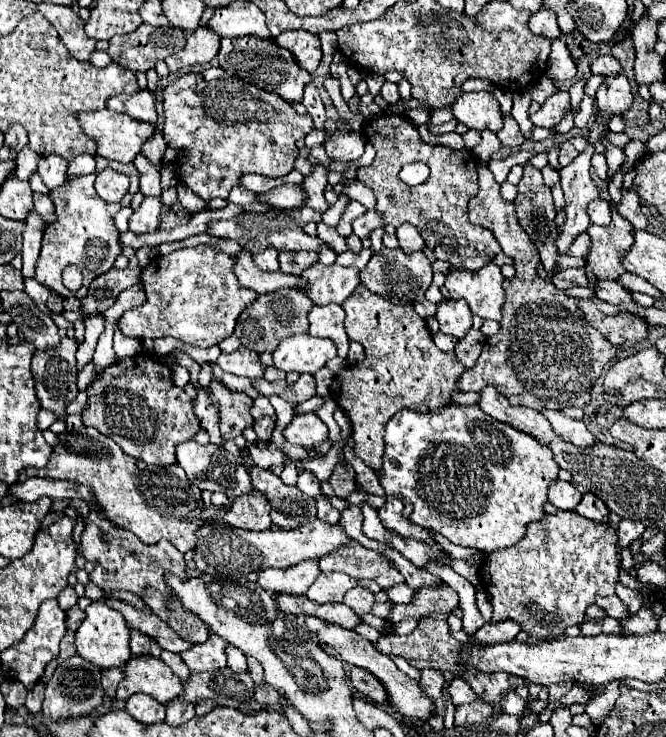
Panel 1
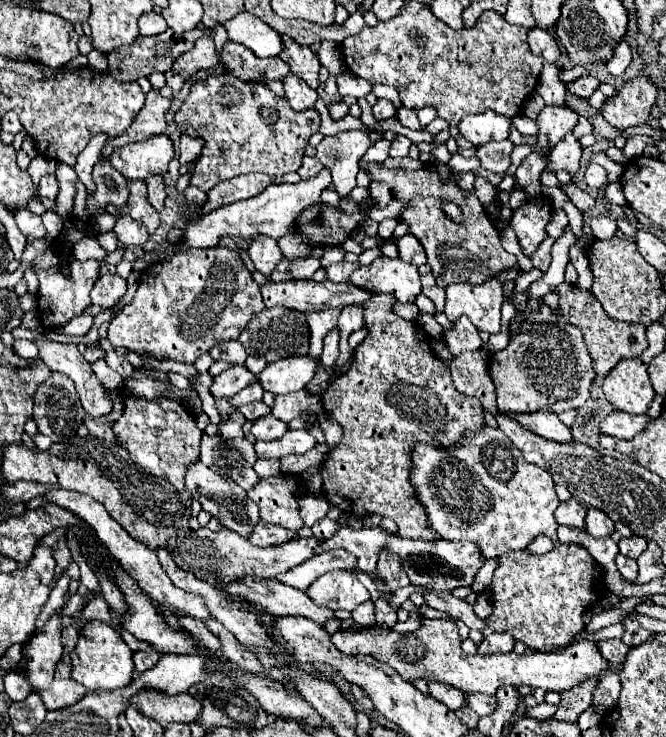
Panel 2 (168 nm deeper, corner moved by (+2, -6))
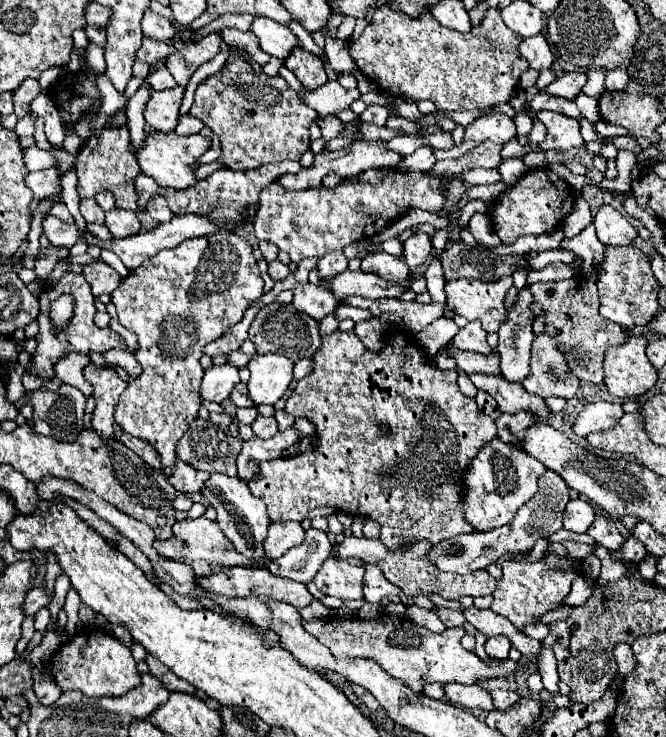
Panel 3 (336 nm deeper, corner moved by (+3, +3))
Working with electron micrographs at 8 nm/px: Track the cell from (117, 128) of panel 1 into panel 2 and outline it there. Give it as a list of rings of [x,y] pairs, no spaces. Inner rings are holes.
[[[158,134],[146,140],[120,146],[110,154],[110,164],[130,180],[144,180],[148,174],[166,174],[172,158],[172,142],[168,136]]]

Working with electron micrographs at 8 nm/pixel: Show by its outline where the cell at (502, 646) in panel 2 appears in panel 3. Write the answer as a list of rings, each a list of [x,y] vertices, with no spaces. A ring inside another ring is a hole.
[[[489,637],[485,643],[485,649],[491,659],[507,659],[511,643],[505,637]]]

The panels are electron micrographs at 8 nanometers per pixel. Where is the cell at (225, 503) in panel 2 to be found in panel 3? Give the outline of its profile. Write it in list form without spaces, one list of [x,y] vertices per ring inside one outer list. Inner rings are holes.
[[[213,473],[201,493],[215,507],[217,523],[221,531],[225,533],[225,537],[233,543],[235,551],[249,559],[247,567],[265,567],[267,557],[263,551],[263,543],[265,543],[267,529],[269,529],[269,515],[267,515],[265,503],[257,499],[255,495],[251,495],[247,483],[243,483],[239,477],[229,477],[223,473]]]

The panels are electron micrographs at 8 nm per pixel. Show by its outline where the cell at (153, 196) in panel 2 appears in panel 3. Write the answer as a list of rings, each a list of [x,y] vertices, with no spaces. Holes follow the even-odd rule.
[[[155,195],[149,205],[147,205],[147,213],[157,221],[157,223],[167,223],[169,219],[173,219],[173,213],[169,211],[167,203],[165,203],[165,197],[161,195]]]

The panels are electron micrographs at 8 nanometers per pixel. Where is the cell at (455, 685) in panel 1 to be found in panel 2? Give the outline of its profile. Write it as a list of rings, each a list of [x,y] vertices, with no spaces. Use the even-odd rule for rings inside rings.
[[[468,694],[466,704],[468,704],[468,708],[472,708],[478,716],[486,716],[486,714],[490,714],[490,712],[494,710],[496,700],[494,700],[494,696],[486,696],[486,694],[474,694],[474,696]]]

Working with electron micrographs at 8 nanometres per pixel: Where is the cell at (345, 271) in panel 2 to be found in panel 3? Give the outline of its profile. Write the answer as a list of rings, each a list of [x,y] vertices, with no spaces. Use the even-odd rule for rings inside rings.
[[[341,251],[327,253],[317,261],[319,279],[333,279],[335,275],[339,275],[345,269],[347,269],[347,257]]]

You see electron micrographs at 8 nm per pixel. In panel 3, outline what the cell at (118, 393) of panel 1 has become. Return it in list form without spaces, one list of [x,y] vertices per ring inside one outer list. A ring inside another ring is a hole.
[[[177,459],[175,473],[171,477],[167,477],[167,479],[177,491],[193,493],[193,491],[201,491],[201,487],[205,487],[205,479],[209,479],[209,473],[207,471],[197,471],[191,465]]]

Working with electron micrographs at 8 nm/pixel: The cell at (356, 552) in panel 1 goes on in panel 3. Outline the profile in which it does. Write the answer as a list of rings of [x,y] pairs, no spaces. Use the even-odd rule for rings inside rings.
[[[335,331],[331,335],[323,337],[323,343],[319,347],[319,351],[313,355],[313,371],[311,375],[307,375],[305,379],[301,379],[295,387],[295,391],[291,393],[291,397],[285,403],[285,411],[291,413],[293,417],[303,417],[307,421],[311,421],[315,425],[317,431],[317,445],[315,449],[311,449],[309,453],[299,453],[295,457],[289,459],[275,459],[269,463],[261,465],[261,477],[249,483],[249,489],[255,497],[263,499],[267,505],[267,513],[271,517],[271,521],[303,521],[307,517],[307,513],[315,507],[335,507],[341,512],[346,512],[352,516],[369,517],[375,519],[381,525],[381,541],[395,549],[419,539],[427,539],[429,543],[437,545],[439,541],[451,539],[455,535],[461,533],[473,533],[477,531],[471,523],[467,523],[465,515],[463,515],[463,473],[469,469],[469,463],[473,461],[473,455],[477,455],[477,451],[489,441],[497,437],[497,427],[495,421],[489,419],[483,411],[479,411],[477,403],[469,397],[465,397],[459,387],[457,387],[457,373],[455,371],[441,371],[439,367],[429,365],[429,359],[425,355],[425,351],[415,343],[415,335],[411,335],[409,331],[393,331],[387,335],[385,345],[381,351],[367,351],[363,349],[363,343],[359,341],[359,337],[349,331]],[[385,421],[389,425],[389,433],[381,435],[379,433],[379,423]]]

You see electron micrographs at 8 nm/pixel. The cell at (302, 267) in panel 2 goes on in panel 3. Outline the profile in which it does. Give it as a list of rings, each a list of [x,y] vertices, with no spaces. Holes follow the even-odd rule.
[[[273,261],[269,263],[269,275],[273,281],[283,281],[289,275],[289,267],[283,265],[281,261]]]

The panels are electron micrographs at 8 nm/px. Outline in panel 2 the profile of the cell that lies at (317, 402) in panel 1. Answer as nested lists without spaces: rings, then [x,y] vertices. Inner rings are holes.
[[[268,414],[268,416],[262,416],[262,418],[254,420],[254,426],[252,426],[250,432],[254,434],[256,440],[274,440],[274,438],[280,438],[286,430],[288,430],[286,422]]]

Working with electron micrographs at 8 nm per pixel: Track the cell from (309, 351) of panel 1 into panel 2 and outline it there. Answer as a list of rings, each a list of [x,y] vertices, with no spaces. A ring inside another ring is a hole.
[[[290,356],[278,362],[270,362],[260,374],[260,384],[264,390],[274,394],[286,394],[302,390],[310,378],[316,374],[318,360],[312,356]]]

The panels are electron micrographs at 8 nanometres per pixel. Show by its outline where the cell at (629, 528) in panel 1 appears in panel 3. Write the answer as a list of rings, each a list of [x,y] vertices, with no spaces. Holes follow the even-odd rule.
[[[627,537],[627,541],[623,543],[623,547],[615,555],[615,559],[627,559],[627,561],[633,561],[633,563],[641,563],[645,555],[647,555],[645,545],[635,537]]]

